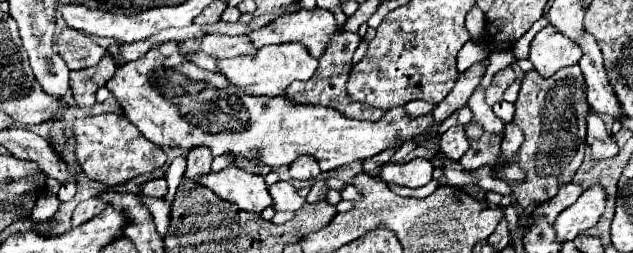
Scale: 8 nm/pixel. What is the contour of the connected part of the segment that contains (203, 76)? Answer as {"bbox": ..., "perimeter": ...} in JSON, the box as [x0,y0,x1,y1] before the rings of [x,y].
{"bbox":[106,42,440,172],"perimeter":[[[166,42],[158,48],[152,48],[146,56],[142,56],[136,62],[126,62],[112,80],[108,80],[106,88],[116,96],[120,102],[124,116],[154,144],[158,146],[178,146],[182,150],[192,150],[198,146],[210,148],[212,156],[232,154],[244,156],[244,158],[258,158],[266,166],[288,166],[298,156],[310,154],[318,160],[320,170],[328,172],[332,168],[338,168],[342,164],[364,160],[370,156],[376,156],[384,150],[394,148],[396,144],[410,142],[414,138],[426,136],[420,140],[420,146],[440,150],[440,122],[432,118],[432,114],[410,118],[403,107],[388,110],[378,122],[368,120],[356,120],[347,118],[338,110],[324,108],[324,106],[312,106],[312,104],[294,104],[290,98],[284,96],[248,96],[246,92],[238,90],[228,78],[222,74],[214,74],[208,70],[202,70],[188,62],[180,52],[176,42]]]}

